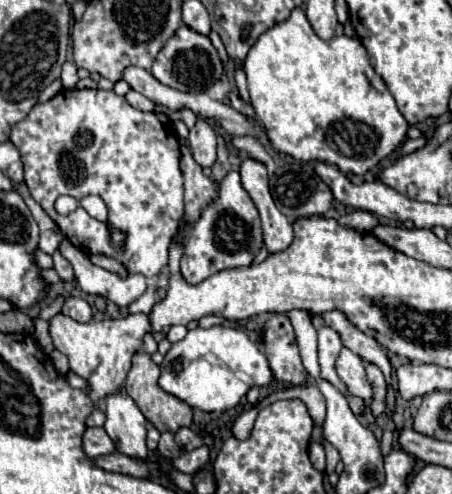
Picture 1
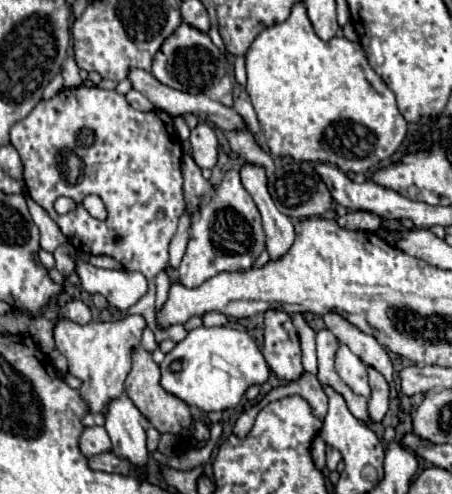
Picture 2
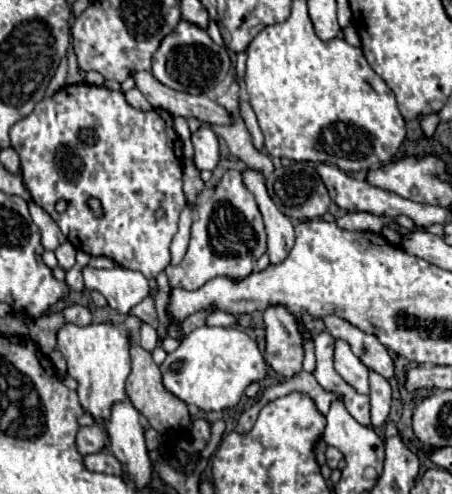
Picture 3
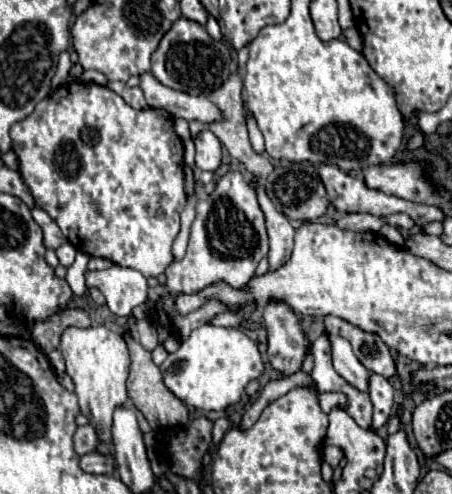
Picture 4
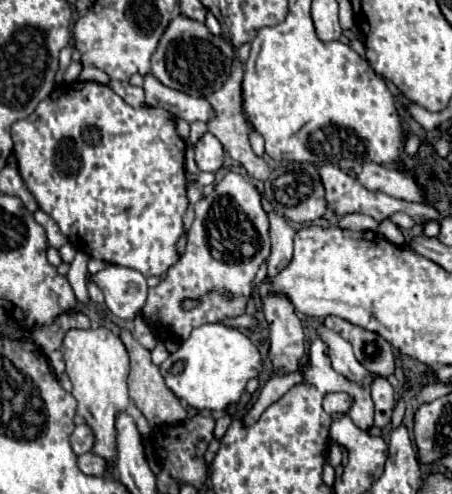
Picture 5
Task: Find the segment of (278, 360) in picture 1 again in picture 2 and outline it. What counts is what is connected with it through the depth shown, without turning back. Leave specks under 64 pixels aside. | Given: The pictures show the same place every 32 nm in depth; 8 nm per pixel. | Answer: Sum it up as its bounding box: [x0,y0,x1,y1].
[264,310,304,380]

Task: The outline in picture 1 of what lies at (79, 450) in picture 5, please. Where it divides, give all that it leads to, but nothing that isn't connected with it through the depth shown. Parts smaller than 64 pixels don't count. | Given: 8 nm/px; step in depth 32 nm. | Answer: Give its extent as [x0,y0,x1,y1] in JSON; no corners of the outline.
[82,428,114,458]

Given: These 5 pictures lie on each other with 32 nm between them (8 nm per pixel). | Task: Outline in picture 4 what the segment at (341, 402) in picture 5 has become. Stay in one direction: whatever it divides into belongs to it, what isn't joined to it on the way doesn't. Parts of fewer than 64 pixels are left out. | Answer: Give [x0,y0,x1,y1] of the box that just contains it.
[320,392,346,412]

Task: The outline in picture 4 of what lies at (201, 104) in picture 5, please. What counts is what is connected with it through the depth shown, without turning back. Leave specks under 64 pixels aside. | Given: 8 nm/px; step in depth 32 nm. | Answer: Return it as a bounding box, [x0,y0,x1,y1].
[140,72,220,124]

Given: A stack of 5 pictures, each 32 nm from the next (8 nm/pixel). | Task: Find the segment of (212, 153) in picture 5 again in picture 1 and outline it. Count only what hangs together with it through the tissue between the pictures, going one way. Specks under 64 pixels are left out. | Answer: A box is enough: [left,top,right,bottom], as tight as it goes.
[188,120,218,168]

